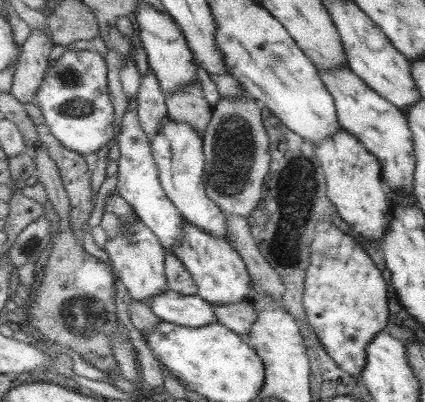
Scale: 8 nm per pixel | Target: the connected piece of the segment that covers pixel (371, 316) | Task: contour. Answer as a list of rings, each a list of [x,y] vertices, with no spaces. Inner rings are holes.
[[[320,222],[314,230],[314,238],[310,244],[311,264],[306,270],[306,280],[304,280],[303,306],[307,313],[307,322],[314,330],[314,333],[321,341],[322,347],[326,349],[328,356],[344,372],[360,378],[359,373],[366,366],[366,348],[374,339],[374,336],[383,329],[388,323],[388,287],[382,274],[374,260],[366,253],[365,246],[360,241],[356,243],[354,239],[342,233],[329,222]]]

